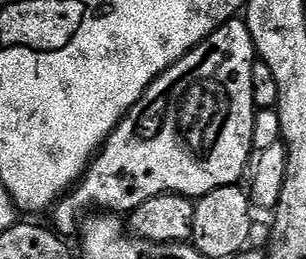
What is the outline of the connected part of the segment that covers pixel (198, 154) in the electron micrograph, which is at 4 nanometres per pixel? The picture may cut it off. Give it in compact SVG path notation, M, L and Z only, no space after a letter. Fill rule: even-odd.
M235 18L221 24L208 39L197 44L188 54L184 54L184 58L177 60L166 72L160 73L160 75L146 87L146 92L138 99L136 106L132 106L132 110L127 116L114 127L113 134L106 139L106 143L102 145L98 155L90 161L90 166L86 169L85 176L78 181L73 191L58 201L52 212L52 215L54 215L54 224L52 223L53 231L66 238L70 238L70 235L72 235L74 231L75 235L83 223L84 217L82 218L82 215L84 215L89 208L100 208L96 210L101 210L106 214L129 214L138 209L144 202L148 202L148 198L152 198L153 196L163 196L169 192L175 192L178 196L201 198L207 196L212 190L220 190L229 184L238 184L239 181L241 181L241 176L244 175L243 177L245 177L247 175L254 146L252 142L252 126L254 125L256 109L254 99L252 98L252 66L254 65L255 59L256 53L254 51L254 43L252 42L252 34L248 30L246 21L242 18Z

